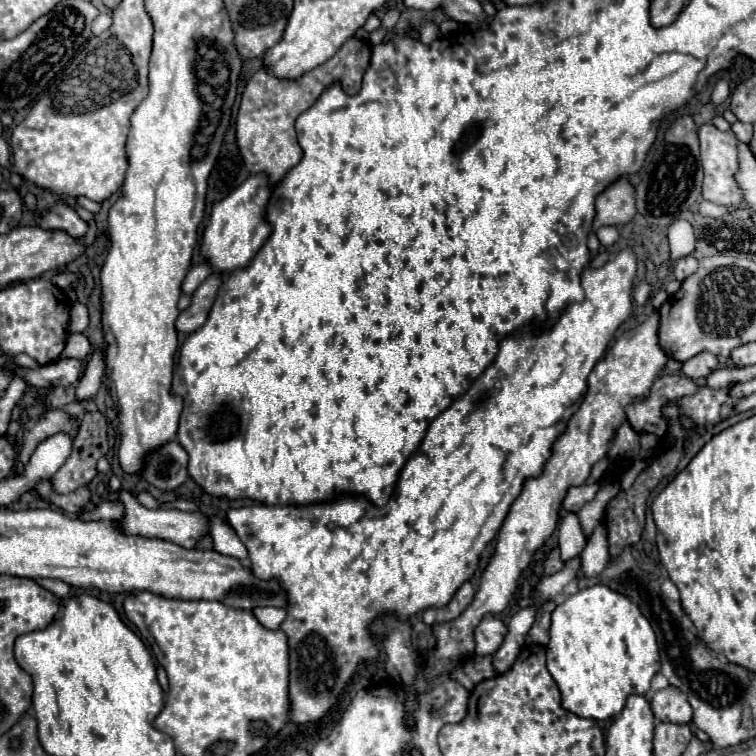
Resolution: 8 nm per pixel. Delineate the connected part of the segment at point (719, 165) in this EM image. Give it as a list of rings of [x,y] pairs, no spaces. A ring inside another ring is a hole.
[[[702,125],[698,129],[698,137],[700,137],[700,161],[704,167],[704,183],[702,183],[704,199],[730,207],[740,205],[746,207],[746,203],[742,201],[742,191],[734,181],[734,171],[738,169],[738,151],[736,151],[736,137],[732,135],[732,131],[724,133],[718,131],[714,125]]]

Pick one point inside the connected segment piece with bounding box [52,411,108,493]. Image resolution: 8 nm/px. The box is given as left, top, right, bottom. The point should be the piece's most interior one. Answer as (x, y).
(80, 468)

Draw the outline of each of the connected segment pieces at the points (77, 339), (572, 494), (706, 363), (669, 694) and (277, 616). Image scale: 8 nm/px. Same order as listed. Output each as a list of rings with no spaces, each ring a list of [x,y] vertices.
[[[70,333],[66,337],[66,345],[64,345],[64,351],[60,353],[58,359],[84,359],[86,355],[90,353],[90,343],[86,339],[86,335],[82,333]]]
[[[598,483],[594,485],[580,485],[580,487],[570,487],[564,501],[562,501],[562,507],[566,511],[572,511],[572,513],[578,513],[586,503],[590,503],[596,495],[596,491],[600,489]]]
[[[704,351],[704,353],[698,353],[698,355],[694,355],[692,359],[684,361],[684,363],[682,363],[682,373],[684,373],[686,377],[694,379],[694,381],[702,381],[702,379],[708,377],[716,367],[718,367],[716,355]]]
[[[672,685],[658,691],[652,697],[652,711],[660,721],[680,723],[680,725],[686,725],[692,721],[692,707],[688,703],[686,693],[682,693],[678,687],[672,687]]]
[[[264,607],[264,609],[252,609],[252,613],[256,615],[256,619],[258,619],[266,629],[278,629],[278,627],[282,625],[282,621],[286,619],[286,609]]]

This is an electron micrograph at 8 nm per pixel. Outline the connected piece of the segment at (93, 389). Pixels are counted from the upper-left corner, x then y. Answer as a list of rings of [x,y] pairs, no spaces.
[[[92,353],[92,359],[78,383],[76,397],[78,399],[90,399],[98,393],[104,377],[104,355],[102,353]]]

